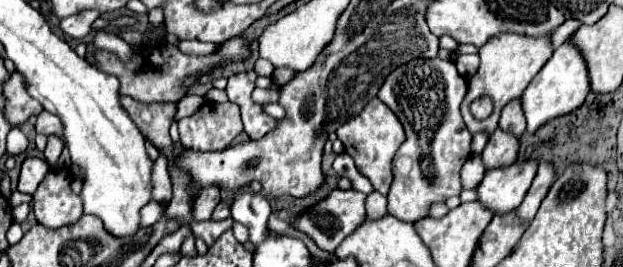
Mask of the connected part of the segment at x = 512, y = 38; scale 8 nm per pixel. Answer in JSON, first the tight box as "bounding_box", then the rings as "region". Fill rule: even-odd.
{"bounding_box":[461,33,553,133],"region":[[[501,33],[491,37],[481,49],[479,49],[479,57],[481,57],[481,65],[475,77],[469,79],[469,91],[467,97],[461,105],[461,115],[465,119],[465,125],[471,133],[479,133],[479,131],[487,131],[493,133],[497,129],[497,121],[499,121],[499,113],[503,109],[503,105],[507,105],[511,99],[521,97],[525,87],[531,83],[531,79],[541,71],[541,67],[549,61],[549,57],[553,55],[553,47],[551,47],[551,33],[543,35],[543,37],[529,37],[529,35],[519,35],[519,33]],[[479,97],[491,97],[493,101],[493,113],[487,119],[475,119],[469,111],[469,105],[479,99]]]}

